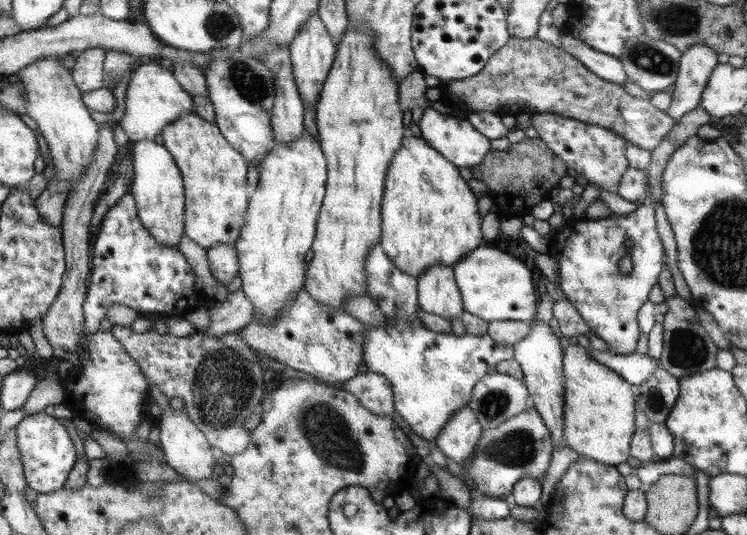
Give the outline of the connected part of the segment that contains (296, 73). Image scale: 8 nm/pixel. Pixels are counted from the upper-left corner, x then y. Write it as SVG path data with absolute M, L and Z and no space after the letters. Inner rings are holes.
M314 14L314 16L310 16L307 22L301 24L297 36L289 46L293 79L300 98L303 99L302 102L316 107L321 88L324 86L325 77L328 76L329 69L332 68L333 61L336 60L335 43L333 43L333 39L321 23L318 14Z

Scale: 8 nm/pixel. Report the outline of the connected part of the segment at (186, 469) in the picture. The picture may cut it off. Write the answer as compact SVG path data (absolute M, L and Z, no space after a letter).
M170 407L161 411L158 417L157 428L159 434L159 446L164 452L165 463L176 473L182 475L187 482L209 478L211 476L211 466L213 466L213 454L207 444L205 435L198 430L196 424L187 417L187 413L182 410L171 410Z

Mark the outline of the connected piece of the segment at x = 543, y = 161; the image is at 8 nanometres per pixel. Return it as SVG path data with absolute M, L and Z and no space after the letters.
M523 137L504 151L490 151L477 166L470 166L469 170L471 178L486 185L487 194L497 207L499 216L507 218L521 218L529 213L532 206L545 199L549 190L557 187L559 179L568 173L565 163L539 137Z

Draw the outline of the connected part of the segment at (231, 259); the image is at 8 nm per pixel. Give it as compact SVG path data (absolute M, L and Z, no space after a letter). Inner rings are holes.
M217 244L206 250L209 272L217 282L229 286L238 274L238 260L232 245Z

